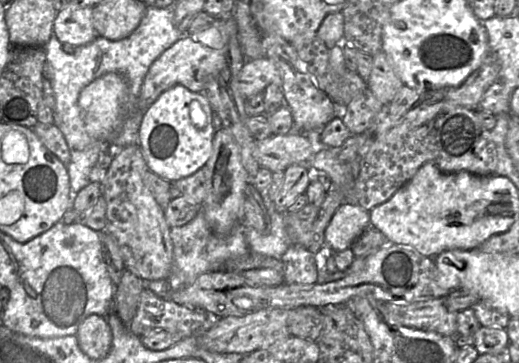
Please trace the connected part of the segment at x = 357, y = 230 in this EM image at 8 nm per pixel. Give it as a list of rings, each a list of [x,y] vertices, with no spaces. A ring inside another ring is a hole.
[[[344,202],[325,230],[325,245],[332,251],[350,248],[370,224],[368,210],[352,202]]]

